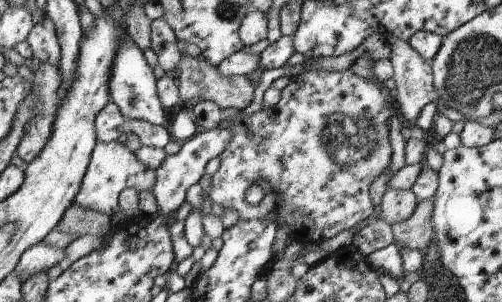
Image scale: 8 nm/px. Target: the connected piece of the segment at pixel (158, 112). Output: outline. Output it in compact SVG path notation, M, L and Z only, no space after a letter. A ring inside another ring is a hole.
M126 26L126 36L125 41L121 42L120 52L116 54L116 60L114 60L114 65L112 68L112 78L110 80L110 100L120 109L123 117L126 120L138 119L141 121L146 121L152 123L156 128L164 126L166 124L166 113L164 111L165 107L162 106L160 94L157 90L157 80L154 75L154 71L148 65L148 61L144 56L143 50L139 47L127 32Z

